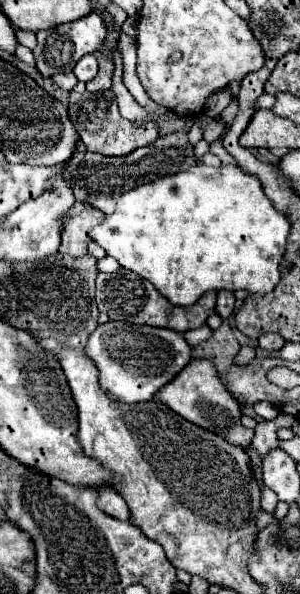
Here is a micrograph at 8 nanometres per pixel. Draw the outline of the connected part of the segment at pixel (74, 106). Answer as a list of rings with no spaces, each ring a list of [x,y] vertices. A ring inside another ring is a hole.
[[[112,89],[108,93],[76,93],[70,91],[70,103],[68,103],[68,117],[72,125],[76,127],[80,139],[92,153],[100,153],[104,157],[124,157],[132,153],[138,147],[146,147],[158,139],[158,127],[154,123],[148,125],[134,125],[132,121],[124,119],[118,113],[116,97]]]

